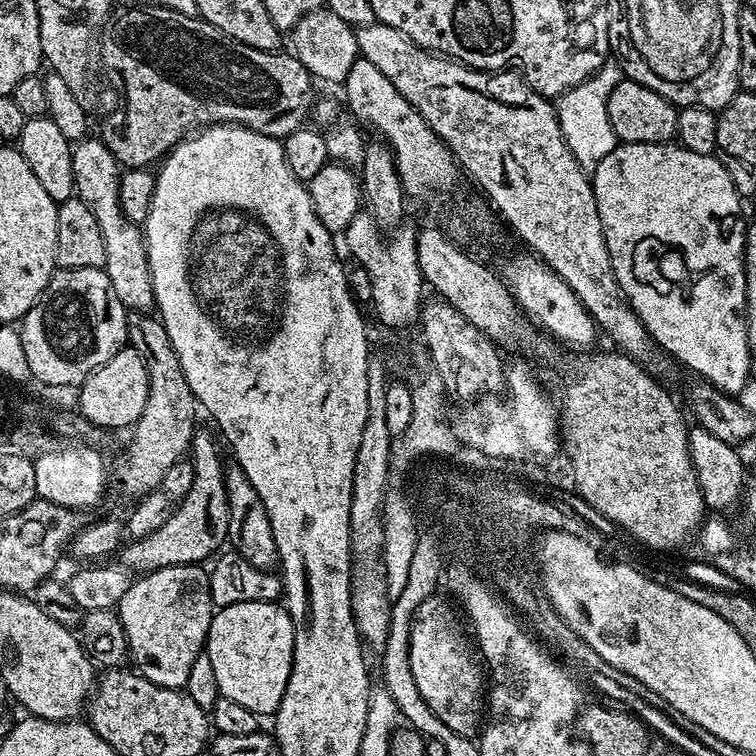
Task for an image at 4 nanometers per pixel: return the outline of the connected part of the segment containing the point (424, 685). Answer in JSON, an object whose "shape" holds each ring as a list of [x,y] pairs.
{"shape":[[[437,594],[422,602],[422,606],[418,606],[416,616],[412,619],[410,670],[414,674],[414,682],[418,682],[418,690],[422,690],[422,698],[426,698],[426,706],[430,706],[430,710],[434,710],[434,714],[438,714],[438,718],[442,718],[442,722],[450,726],[450,730],[456,731],[460,736],[471,737],[481,727],[482,713],[486,708],[486,676],[469,633],[465,629],[464,633],[452,621],[456,612],[442,596]]]}

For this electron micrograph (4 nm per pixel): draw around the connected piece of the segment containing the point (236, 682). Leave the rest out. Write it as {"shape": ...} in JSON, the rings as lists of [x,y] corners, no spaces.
{"shape":[[[271,600],[231,604],[213,615],[206,654],[210,658],[210,666],[214,666],[222,696],[234,698],[234,702],[246,706],[246,710],[254,710],[261,718],[271,717],[282,702],[292,669],[292,620],[279,603]]]}

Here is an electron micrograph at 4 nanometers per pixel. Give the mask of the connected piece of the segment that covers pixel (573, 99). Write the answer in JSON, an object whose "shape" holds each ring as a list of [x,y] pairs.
{"shape":[[[605,62],[590,78],[583,80],[578,86],[566,90],[555,101],[556,117],[560,123],[562,134],[566,138],[566,146],[574,154],[574,158],[587,173],[596,171],[596,164],[606,158],[618,147],[616,131],[610,126],[608,103],[610,94],[614,94],[614,86],[622,79],[620,65],[615,62]]]}

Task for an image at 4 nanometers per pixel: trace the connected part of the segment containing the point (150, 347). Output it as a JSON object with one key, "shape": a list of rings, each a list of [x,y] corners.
{"shape":[[[129,312],[127,343],[138,350],[142,362],[146,362],[148,375],[146,406],[130,429],[132,441],[120,464],[120,480],[125,490],[132,498],[139,498],[159,489],[164,483],[166,470],[185,459],[192,443],[192,434],[198,428],[198,405],[195,394],[190,390],[190,382],[186,382],[186,374],[182,374],[182,362],[178,362],[178,354],[174,354],[170,334],[166,334],[166,326],[159,315]]]}

